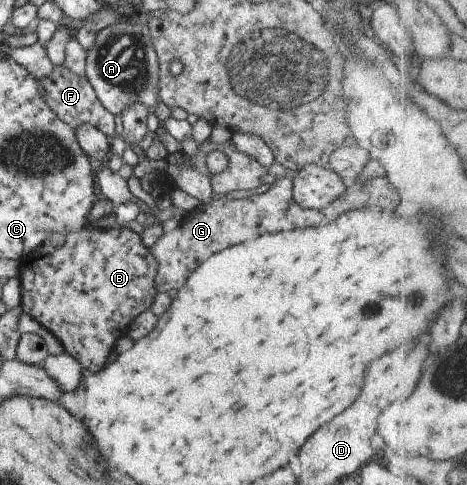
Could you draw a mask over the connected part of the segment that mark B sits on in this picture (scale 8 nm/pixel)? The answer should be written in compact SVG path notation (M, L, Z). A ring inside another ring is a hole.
M86 226L82 230L74 230L74 232L68 232L68 234L55 232L48 235L48 238L38 246L34 248L32 252L28 252L26 256L19 258L20 262L20 304L22 312L25 312L36 320L36 322L45 328L60 342L62 348L64 348L64 353L69 354L82 368L93 372L101 369L105 363L108 354L115 348L116 341L121 338L128 328L128 324L138 316L141 312L148 310L154 295L157 291L154 288L157 277L157 266L156 260L148 252L147 248L142 246L142 241L140 240L140 235L130 229L125 227L116 228L116 230L106 230L99 228L92 228Z

